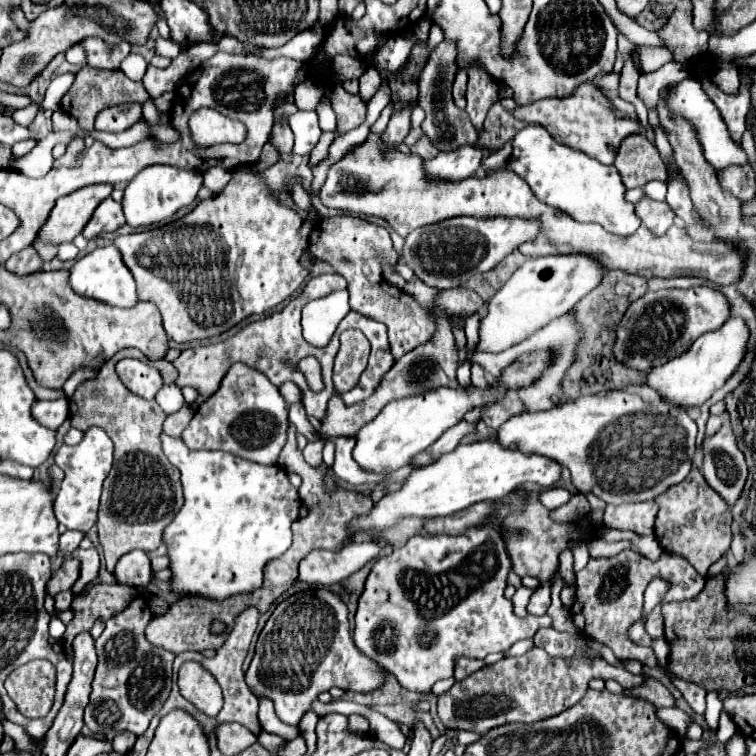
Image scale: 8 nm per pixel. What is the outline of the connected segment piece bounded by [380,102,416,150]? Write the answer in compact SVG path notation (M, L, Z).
M416 102L404 106L402 110L398 110L398 112L392 114L386 130L384 130L382 136L380 136L382 142L384 142L384 148L392 148L392 150L394 150L394 148L398 148L398 146L404 142L404 138L406 138L408 132L412 130L412 120L410 120L410 116L412 116L414 106L416 106Z

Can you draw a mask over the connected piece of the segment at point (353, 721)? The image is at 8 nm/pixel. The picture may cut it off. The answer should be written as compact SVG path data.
M350 714L348 716L348 730L352 730L352 734L368 734L368 720L364 716Z

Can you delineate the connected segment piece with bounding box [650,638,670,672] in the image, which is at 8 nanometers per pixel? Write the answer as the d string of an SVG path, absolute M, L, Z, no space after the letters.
M658 638L658 640L650 640L650 646L654 648L654 652L656 652L656 658L660 660L660 664L662 664L662 668L668 672L668 652L670 652L670 648L668 648L668 642L664 640L664 638Z

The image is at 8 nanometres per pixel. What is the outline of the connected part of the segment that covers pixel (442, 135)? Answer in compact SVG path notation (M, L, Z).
M444 40L428 58L420 78L418 78L418 104L426 110L426 120L422 122L422 130L424 134L434 142L434 146L442 152L446 150L456 150L462 144L476 144L476 128L470 122L470 116L464 114L460 108L456 108L456 104L452 102L452 82L454 82L454 74L456 74L456 46L454 42Z

